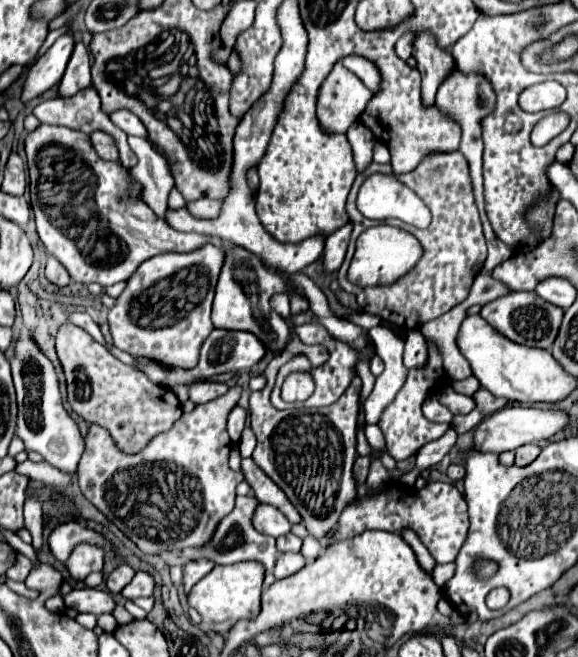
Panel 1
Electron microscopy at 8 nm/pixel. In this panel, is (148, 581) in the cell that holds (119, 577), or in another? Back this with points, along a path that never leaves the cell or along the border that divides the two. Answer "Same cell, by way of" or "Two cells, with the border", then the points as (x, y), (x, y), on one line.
Two cells, with the border (121, 594), (122, 590), (132, 581), (132, 578), (136, 575), (136, 572)

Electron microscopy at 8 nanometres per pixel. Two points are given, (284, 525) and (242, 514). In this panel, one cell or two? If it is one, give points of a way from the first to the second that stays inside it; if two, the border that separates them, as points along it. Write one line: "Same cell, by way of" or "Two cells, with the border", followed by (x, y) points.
Two cells, with the border (259, 503), (256, 506), (256, 510), (253, 511), (252, 526), (258, 532), (273, 536), (276, 539)

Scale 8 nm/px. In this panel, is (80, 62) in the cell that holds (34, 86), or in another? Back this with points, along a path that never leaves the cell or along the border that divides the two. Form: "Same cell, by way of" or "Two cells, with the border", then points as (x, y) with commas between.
Two cells, with the border (57, 86), (60, 83), (60, 80), (62, 79), (64, 72), (66, 71), (68, 62), (70, 61), (72, 52), (74, 51), (75, 45), (77, 43)

